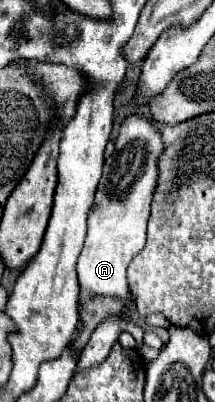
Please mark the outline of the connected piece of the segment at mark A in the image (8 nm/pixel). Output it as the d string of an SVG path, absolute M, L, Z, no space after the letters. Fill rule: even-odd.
M130 115L122 121L114 143L114 153L104 163L96 201L88 215L88 235L78 257L80 303L92 299L94 295L118 297L124 299L126 305L132 301L126 269L146 241L146 223L150 217L154 187L158 183L158 159L162 151L162 135L152 119Z

